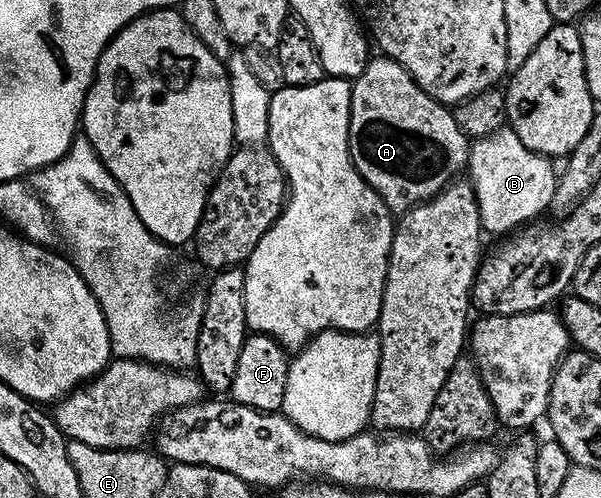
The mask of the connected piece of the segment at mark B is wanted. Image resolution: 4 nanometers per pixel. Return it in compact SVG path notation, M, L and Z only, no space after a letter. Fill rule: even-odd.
M502 130L478 139L471 148L471 169L473 177L471 183L477 194L477 205L481 211L481 226L486 233L489 232L496 238L505 238L526 226L532 225L559 196L559 176L553 173L553 168L548 159L537 153L527 150L523 142L512 130Z

